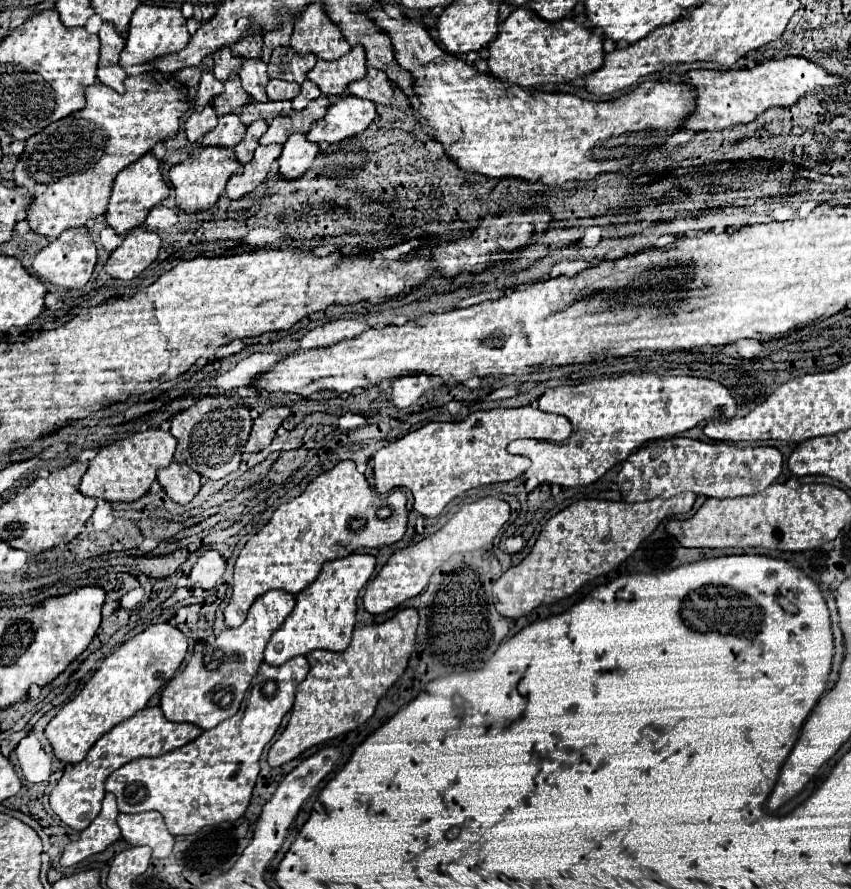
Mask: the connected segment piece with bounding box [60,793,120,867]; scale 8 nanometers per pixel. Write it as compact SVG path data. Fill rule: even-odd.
M106 793L104 803L102 803L102 811L100 815L90 823L90 827L86 827L80 833L78 841L72 841L66 845L60 865L62 867L72 867L76 863L80 863L82 859L104 851L108 845L112 845L114 841L120 839L120 829L116 825L116 817L118 817L118 809L116 809L116 799L112 793Z

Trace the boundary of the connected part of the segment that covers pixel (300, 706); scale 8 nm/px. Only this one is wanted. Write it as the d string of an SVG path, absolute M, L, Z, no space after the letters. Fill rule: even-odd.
M402 609L392 619L380 625L356 627L346 651L312 651L306 655L310 663L308 677L298 685L290 721L276 743L270 747L268 763L280 767L296 759L306 749L330 741L342 733L358 729L366 723L380 701L380 697L404 673L410 653L414 649L418 627L418 611Z

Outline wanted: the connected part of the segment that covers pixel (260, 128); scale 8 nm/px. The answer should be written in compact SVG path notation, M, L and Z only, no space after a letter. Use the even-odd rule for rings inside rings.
M258 119L258 121L254 121L254 123L248 127L246 137L234 147L234 151L236 151L236 161L238 161L238 163L246 165L246 163L254 157L254 151L256 151L256 147L258 147L258 139L260 139L262 133L266 133L266 129L268 129L268 123L266 123L264 119Z

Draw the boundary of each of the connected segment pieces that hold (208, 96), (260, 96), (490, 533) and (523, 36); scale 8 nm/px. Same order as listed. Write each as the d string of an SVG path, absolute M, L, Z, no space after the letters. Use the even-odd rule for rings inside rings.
M204 71L200 87L198 87L198 93L196 93L196 105L198 107L206 107L222 91L224 91L224 83L220 83L210 71Z
M244 59L242 69L240 69L240 79L244 91L254 99L254 101L268 101L266 97L266 83L268 83L268 73L266 73L266 63L262 59Z
M484 497L480 501L464 505L438 533L422 539L416 545L396 551L388 559L388 563L382 567L382 571L376 575L376 579L370 581L366 587L366 593L364 593L366 611L370 611L372 615L380 615L380 613L386 613L386 611L398 607L402 601L420 595L424 591L424 587L428 585L430 575L448 557L452 557L454 553L462 553L462 551L476 551L476 549L488 545L498 535L498 531L502 529L502 525L508 519L510 519L510 505L496 497Z
M518 7L504 21L502 31L490 43L488 67L494 77L504 83L514 83L520 87L538 87L542 83L560 83L574 81L584 77L604 63L604 37L594 29L574 23L572 19L562 21L544 21L534 11Z

